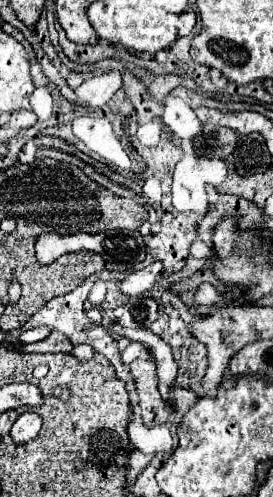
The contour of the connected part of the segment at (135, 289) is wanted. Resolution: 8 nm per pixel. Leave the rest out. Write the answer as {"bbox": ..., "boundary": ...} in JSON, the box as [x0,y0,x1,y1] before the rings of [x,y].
{"bbox":[119,262,163,296],"boundary":[[[153,262],[153,264],[145,266],[143,270],[127,274],[119,282],[121,292],[127,296],[141,296],[143,292],[151,290],[151,286],[155,284],[155,278],[157,278],[157,274],[161,274],[161,270],[163,270],[163,262]]]}

